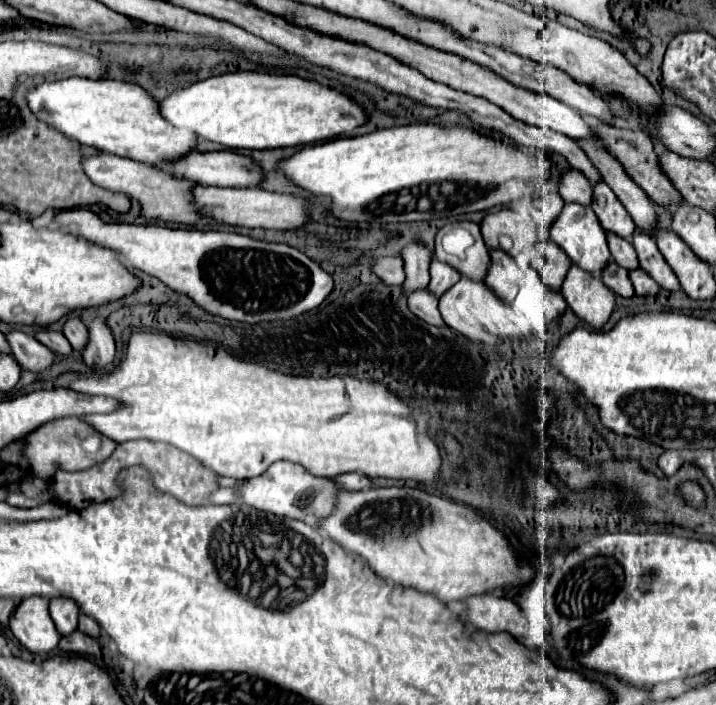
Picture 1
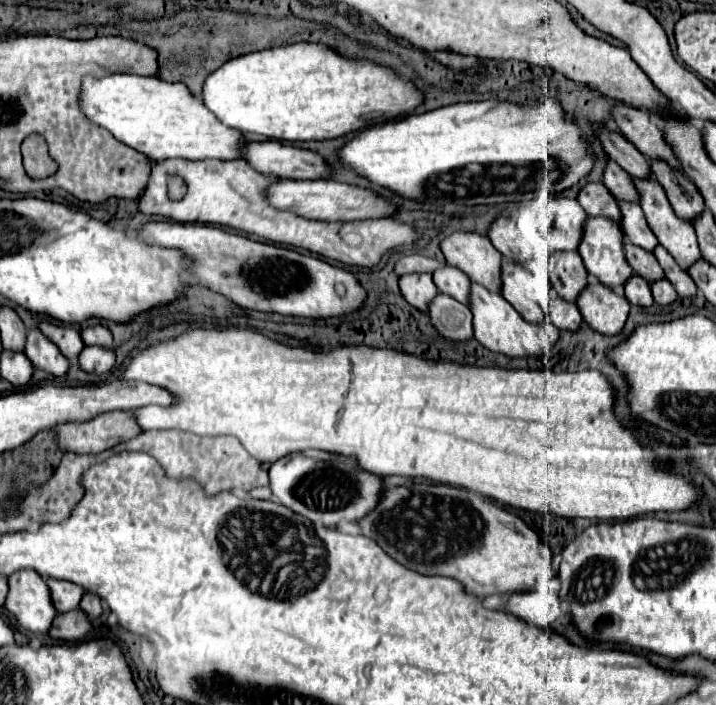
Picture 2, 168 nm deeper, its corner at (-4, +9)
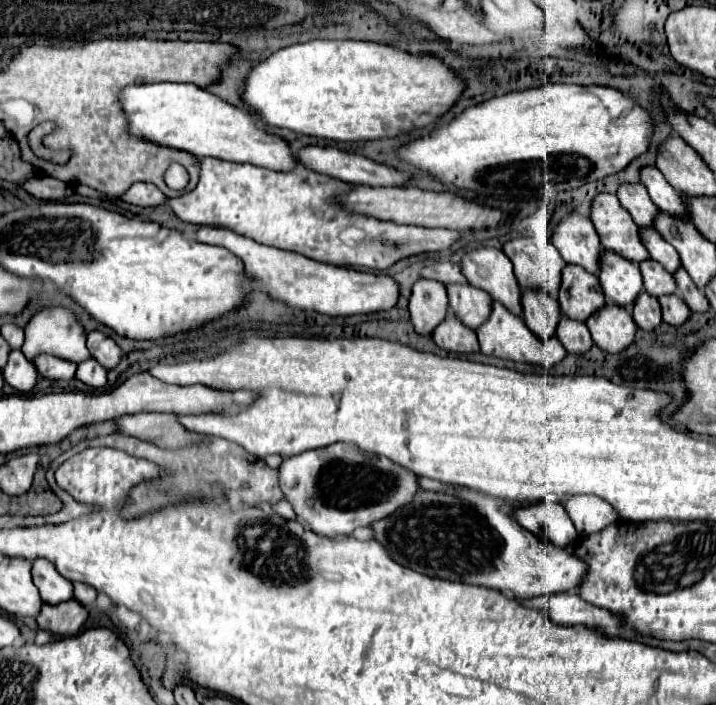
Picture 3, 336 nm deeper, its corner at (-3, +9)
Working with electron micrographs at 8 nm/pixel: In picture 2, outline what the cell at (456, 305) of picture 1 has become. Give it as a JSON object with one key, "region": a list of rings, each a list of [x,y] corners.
{"region":[[[471,283],[469,309],[473,313],[475,339],[483,347],[487,347],[489,351],[495,351],[495,353],[503,353],[503,355],[509,355],[509,357],[539,355],[539,353],[551,351],[551,347],[555,345],[555,341],[559,337],[559,329],[553,327],[553,323],[549,323],[549,319],[545,323],[541,323],[541,325],[529,323],[513,309],[513,305],[509,305],[503,299],[503,295],[493,293],[493,291],[485,289],[483,285],[477,285],[477,283]]]}

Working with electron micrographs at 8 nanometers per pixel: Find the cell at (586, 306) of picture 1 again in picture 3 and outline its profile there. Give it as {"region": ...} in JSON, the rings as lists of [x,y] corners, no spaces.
{"region":[[[608,303],[600,311],[596,311],[586,321],[586,325],[594,343],[606,353],[624,351],[634,341],[638,329],[632,319],[632,313],[624,307],[616,307],[614,303]]]}

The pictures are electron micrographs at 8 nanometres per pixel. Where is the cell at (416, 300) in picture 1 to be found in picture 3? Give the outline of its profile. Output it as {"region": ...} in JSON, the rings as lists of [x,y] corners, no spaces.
{"region":[[[448,315],[444,323],[440,323],[432,333],[434,343],[448,353],[478,353],[476,333],[464,327],[456,315]]]}

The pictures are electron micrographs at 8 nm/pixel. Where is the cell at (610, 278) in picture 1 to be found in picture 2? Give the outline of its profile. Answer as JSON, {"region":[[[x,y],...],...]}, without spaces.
{"region":[[[631,275],[631,277],[629,277],[629,283],[625,283],[623,293],[625,293],[625,297],[629,299],[629,303],[633,303],[633,305],[649,307],[649,305],[653,303],[649,283],[647,283],[645,279],[641,279],[639,275]]]}

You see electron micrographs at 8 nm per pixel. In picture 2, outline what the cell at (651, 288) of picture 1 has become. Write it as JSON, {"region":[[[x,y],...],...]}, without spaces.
{"region":[[[657,279],[657,283],[649,283],[651,285],[651,293],[655,303],[659,305],[669,305],[677,299],[677,291],[673,289],[673,285],[667,279]]]}

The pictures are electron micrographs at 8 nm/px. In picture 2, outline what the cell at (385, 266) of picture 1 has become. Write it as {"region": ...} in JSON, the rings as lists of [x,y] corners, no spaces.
{"region":[[[413,253],[413,255],[405,255],[401,259],[397,259],[395,263],[395,273],[401,277],[405,273],[417,273],[417,271],[427,271],[427,273],[433,273],[437,267],[441,267],[439,261],[435,259],[429,259],[425,255],[419,255],[419,253]]]}

